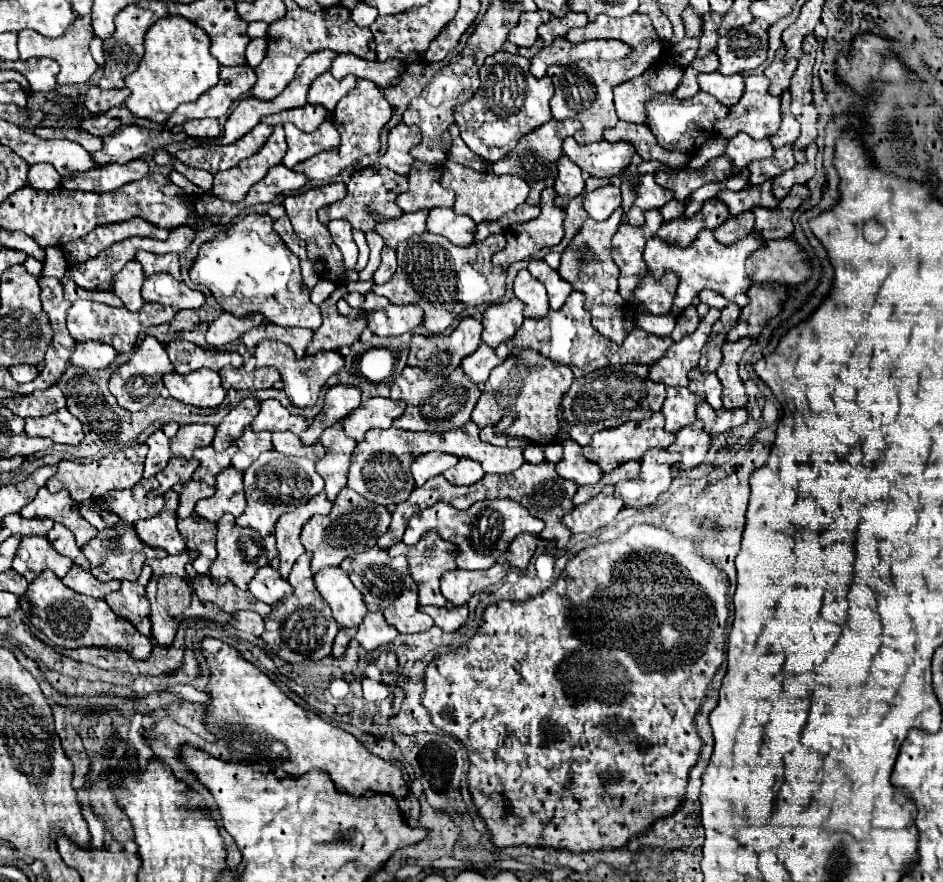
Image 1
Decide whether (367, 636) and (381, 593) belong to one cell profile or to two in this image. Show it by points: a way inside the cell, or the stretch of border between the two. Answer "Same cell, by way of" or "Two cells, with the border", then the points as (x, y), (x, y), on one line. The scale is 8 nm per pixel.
Two cells, with the border (368, 612), (381, 612), (384, 615), (385, 621), (390, 626), (394, 626), (394, 628), (396, 628), (396, 630), (399, 633)

